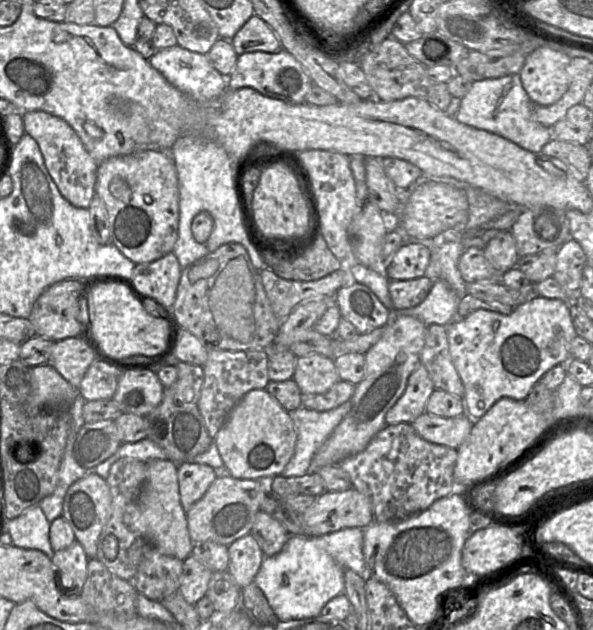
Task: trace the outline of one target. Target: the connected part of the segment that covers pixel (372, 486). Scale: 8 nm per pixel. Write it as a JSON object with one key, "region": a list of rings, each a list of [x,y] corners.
{"region":[[[403,422],[386,425],[371,439],[364,450],[343,459],[337,465],[349,475],[353,488],[369,499],[374,521],[391,523],[417,515],[436,500],[456,491],[453,471],[457,455],[457,449],[430,443],[417,434],[412,424]]]}

